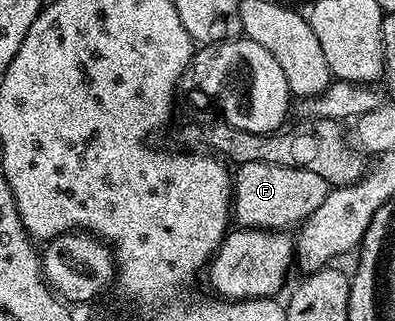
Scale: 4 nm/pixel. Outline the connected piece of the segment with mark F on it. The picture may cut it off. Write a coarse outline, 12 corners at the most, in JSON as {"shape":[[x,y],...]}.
{"shape":[[236,166],[231,217],[243,229],[300,226],[327,199],[323,175]]}

